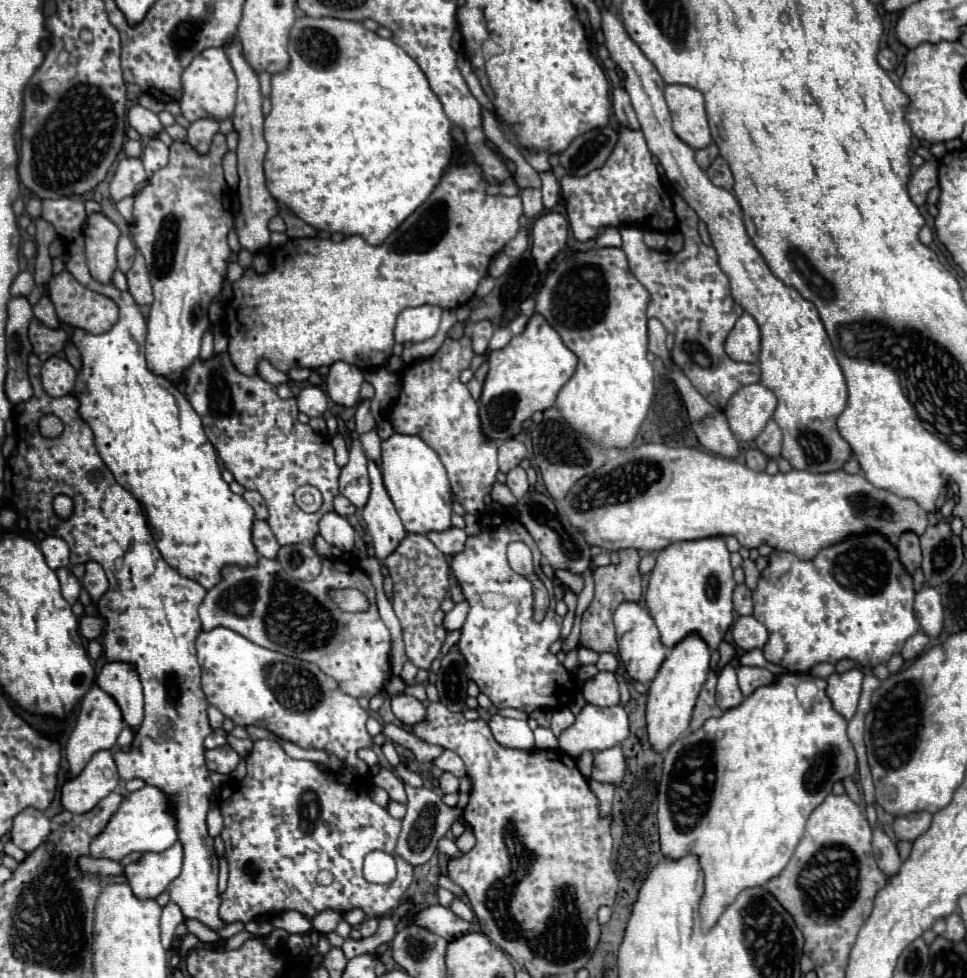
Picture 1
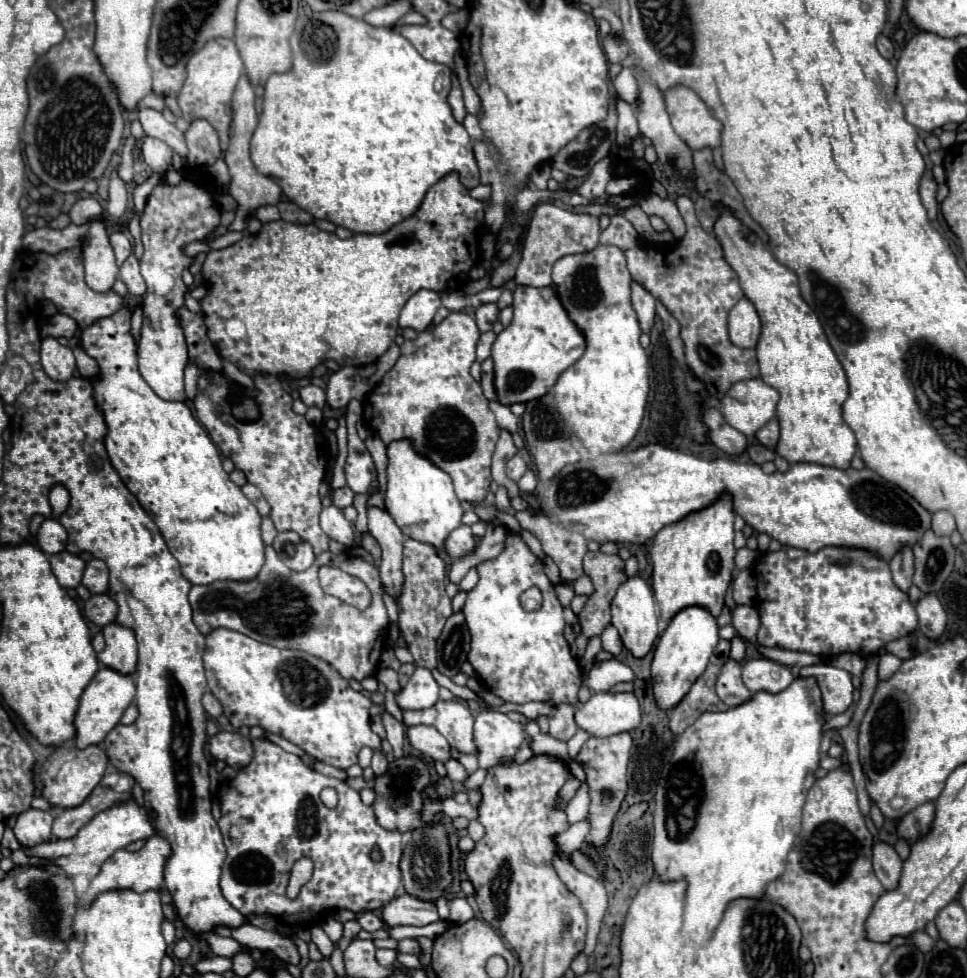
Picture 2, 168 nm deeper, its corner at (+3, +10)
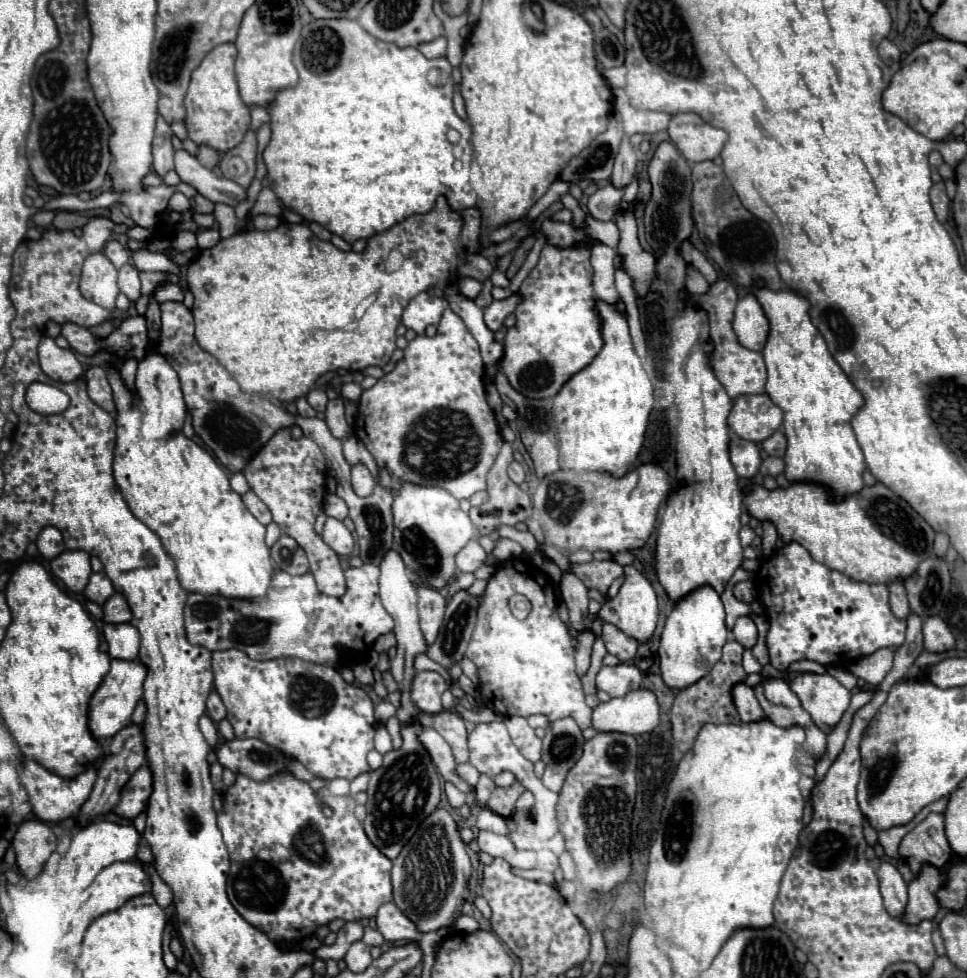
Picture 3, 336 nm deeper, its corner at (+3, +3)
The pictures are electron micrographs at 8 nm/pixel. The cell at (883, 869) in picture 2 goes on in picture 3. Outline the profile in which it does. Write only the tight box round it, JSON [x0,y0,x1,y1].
[876,863,908,917]

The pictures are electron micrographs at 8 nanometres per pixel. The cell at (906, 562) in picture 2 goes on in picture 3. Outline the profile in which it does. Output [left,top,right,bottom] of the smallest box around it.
[888,581,910,621]

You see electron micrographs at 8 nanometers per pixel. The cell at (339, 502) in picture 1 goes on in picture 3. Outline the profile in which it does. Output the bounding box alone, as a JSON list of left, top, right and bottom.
[324,495,348,521]

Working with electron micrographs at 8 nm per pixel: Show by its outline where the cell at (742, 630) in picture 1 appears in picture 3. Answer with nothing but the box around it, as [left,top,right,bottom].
[732,617,758,649]

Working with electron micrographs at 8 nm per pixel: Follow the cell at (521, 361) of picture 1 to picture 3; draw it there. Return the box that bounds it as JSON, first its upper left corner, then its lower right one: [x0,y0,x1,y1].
[502,243,602,397]

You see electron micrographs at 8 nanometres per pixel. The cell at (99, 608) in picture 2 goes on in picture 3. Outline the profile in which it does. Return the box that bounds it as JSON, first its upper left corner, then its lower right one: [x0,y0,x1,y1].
[104,593,132,623]

